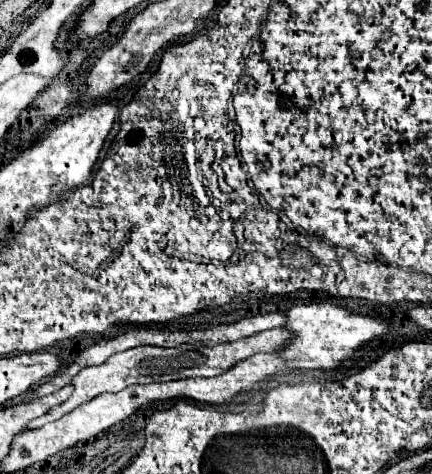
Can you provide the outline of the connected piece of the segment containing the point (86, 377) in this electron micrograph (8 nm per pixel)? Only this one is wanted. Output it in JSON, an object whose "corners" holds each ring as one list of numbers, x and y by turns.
{"corners":[[271,329,271,331,263,331,263,333,251,335,247,339,239,339,235,343,225,343,225,345,211,345,211,347,209,345,177,345,177,347,171,347,171,349,145,345,145,347,137,347,137,349,129,349,129,351,111,355,101,365,81,369,71,381,71,385,75,387,73,395,65,403,53,407,41,419,35,419,33,423,29,423,27,429,41,427,49,421,61,419,63,415,71,413,75,407,91,401,93,397,97,397,101,393,117,393,117,391,125,389,129,385,161,383,161,381,175,381,175,379,187,379,187,377,217,377,217,375,229,371,229,367,237,365,239,361,249,359,251,355,281,351,281,347,285,343,289,343,289,339,293,339,293,331,289,331,289,329]]}

